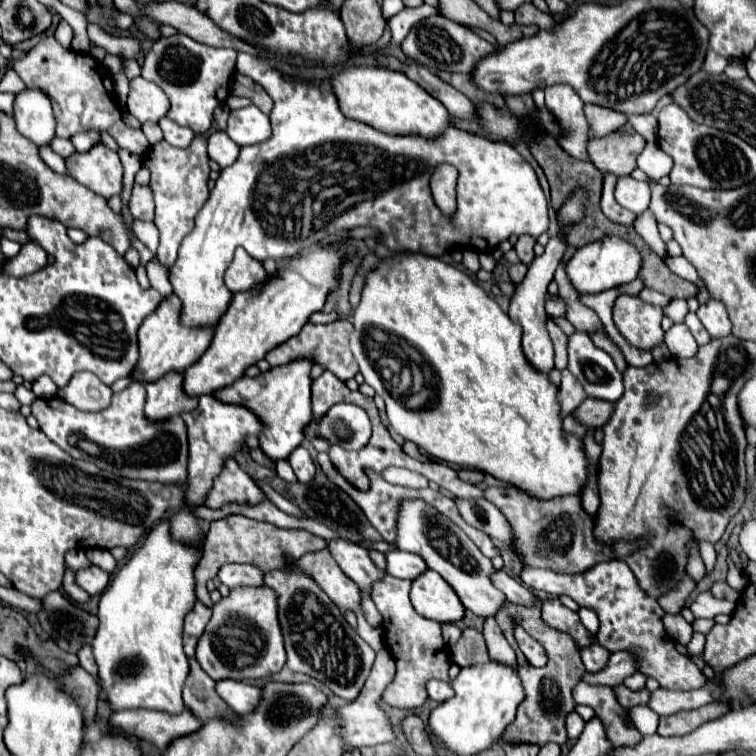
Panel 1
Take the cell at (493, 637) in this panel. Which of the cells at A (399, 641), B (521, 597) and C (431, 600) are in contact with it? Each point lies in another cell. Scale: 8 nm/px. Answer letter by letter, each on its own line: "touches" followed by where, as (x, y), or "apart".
A: apart
B: apart
C: apart

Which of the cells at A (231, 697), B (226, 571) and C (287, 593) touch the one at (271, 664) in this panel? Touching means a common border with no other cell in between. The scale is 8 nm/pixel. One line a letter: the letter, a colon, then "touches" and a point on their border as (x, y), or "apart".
A: touches (235, 679)
B: touches (246, 586)
C: touches (278, 620)

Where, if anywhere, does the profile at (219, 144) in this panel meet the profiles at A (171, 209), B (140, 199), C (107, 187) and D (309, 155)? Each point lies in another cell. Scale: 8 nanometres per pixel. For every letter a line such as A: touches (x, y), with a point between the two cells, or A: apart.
A: touches (207, 155)
B: apart
C: apart
D: touches (233, 162)

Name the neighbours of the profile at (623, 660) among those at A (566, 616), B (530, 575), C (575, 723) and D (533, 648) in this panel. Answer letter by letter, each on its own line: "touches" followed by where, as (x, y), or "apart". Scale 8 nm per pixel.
A: apart
B: touches (631, 653)
C: apart
D: apart

